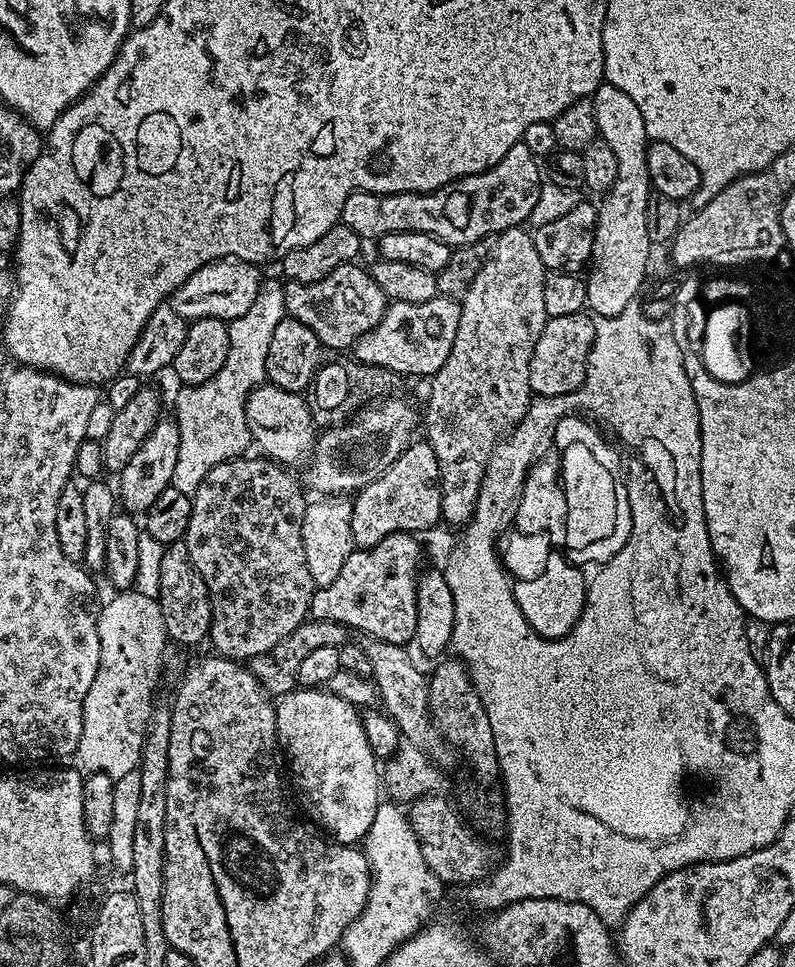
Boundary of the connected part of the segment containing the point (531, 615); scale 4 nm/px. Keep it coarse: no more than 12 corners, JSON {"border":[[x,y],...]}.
{"border":[[552,552],[537,578],[513,583],[520,613],[541,639],[567,634],[587,579]]}

